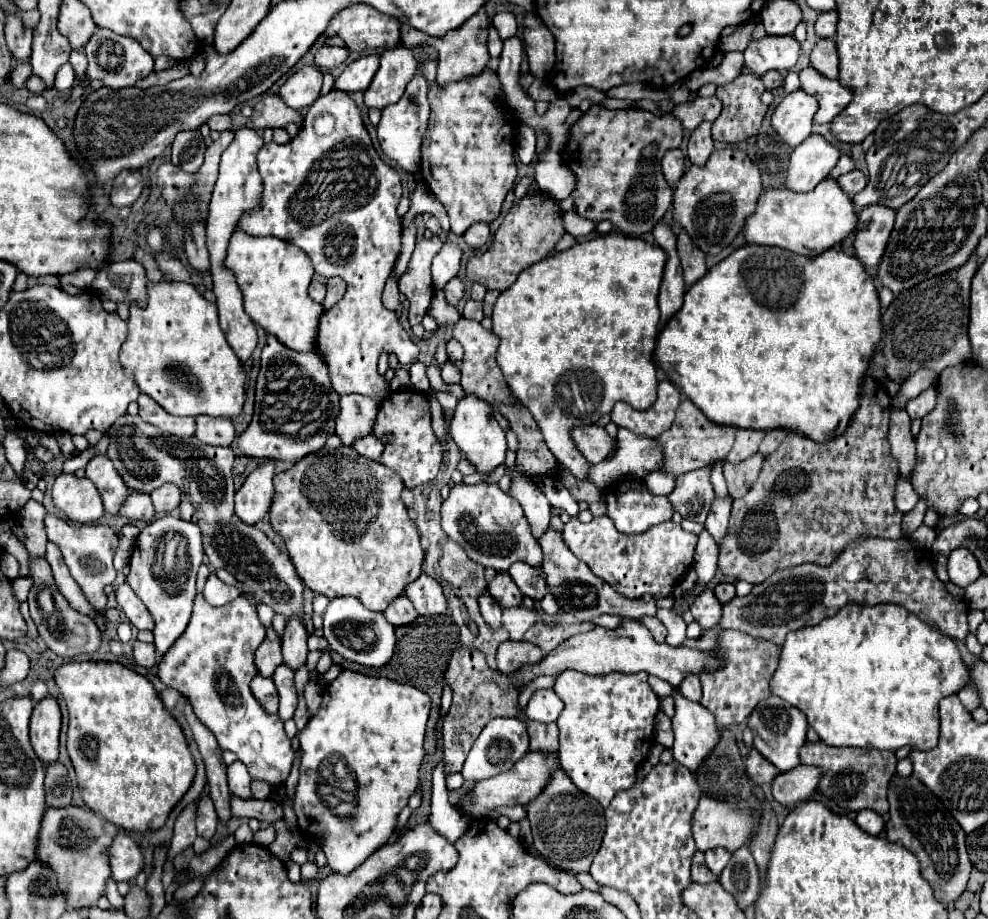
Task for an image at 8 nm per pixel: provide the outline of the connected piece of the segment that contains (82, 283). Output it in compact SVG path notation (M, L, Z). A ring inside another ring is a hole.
M80 269L76 273L70 273L70 275L62 275L60 281L62 283L70 283L70 285L76 285L76 287L84 287L88 289L96 277L96 269Z

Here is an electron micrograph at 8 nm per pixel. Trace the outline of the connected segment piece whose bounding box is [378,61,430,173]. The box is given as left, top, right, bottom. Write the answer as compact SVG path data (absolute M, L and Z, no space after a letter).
M424 61L418 63L418 69L412 81L408 83L402 99L396 105L388 105L386 109L382 109L382 119L378 123L378 143L382 147L382 153L388 159L396 161L408 173L416 173L416 169L420 167L420 147L422 147L422 139L426 135L428 119L430 119L428 79L424 77L422 67L424 67Z

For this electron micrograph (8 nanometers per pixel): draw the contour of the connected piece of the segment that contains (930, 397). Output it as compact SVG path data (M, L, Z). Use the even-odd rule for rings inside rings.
M930 387L924 393L920 393L918 397L910 399L906 405L906 411L912 419L922 419L924 415L928 415L936 405L936 389Z

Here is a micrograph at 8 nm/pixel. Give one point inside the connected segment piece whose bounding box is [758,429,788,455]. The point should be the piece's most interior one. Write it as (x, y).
(773, 438)

